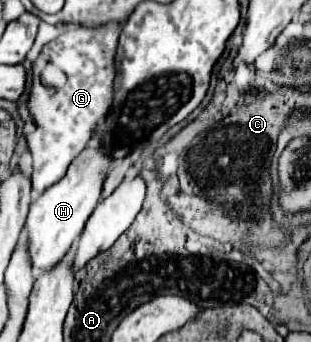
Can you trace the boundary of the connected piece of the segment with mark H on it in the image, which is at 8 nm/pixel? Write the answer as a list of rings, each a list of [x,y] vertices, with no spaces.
[[[93,141],[89,147],[85,147],[85,151],[81,151],[77,155],[77,159],[73,159],[65,177],[59,179],[57,183],[53,183],[45,193],[41,193],[31,203],[25,231],[29,237],[29,255],[31,255],[35,273],[39,273],[39,269],[45,271],[45,269],[57,265],[61,261],[61,257],[65,257],[69,253],[71,243],[75,241],[77,235],[81,235],[87,219],[91,217],[91,213],[95,211],[95,207],[101,199],[103,181],[107,177],[111,163],[113,163],[113,157],[105,155],[105,151],[99,147],[99,143]]]

